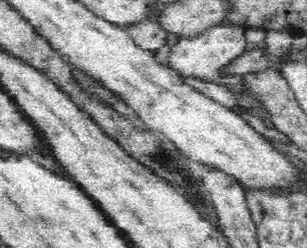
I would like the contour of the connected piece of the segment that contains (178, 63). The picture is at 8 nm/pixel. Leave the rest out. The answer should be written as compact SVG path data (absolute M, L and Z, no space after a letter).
M224 24L210 27L199 35L189 38L181 37L170 47L168 63L172 69L189 81L200 79L217 85L227 85L228 82L243 83L243 76L226 75L226 68L229 63L250 48L249 43L245 40L245 30L246 28L243 26Z

